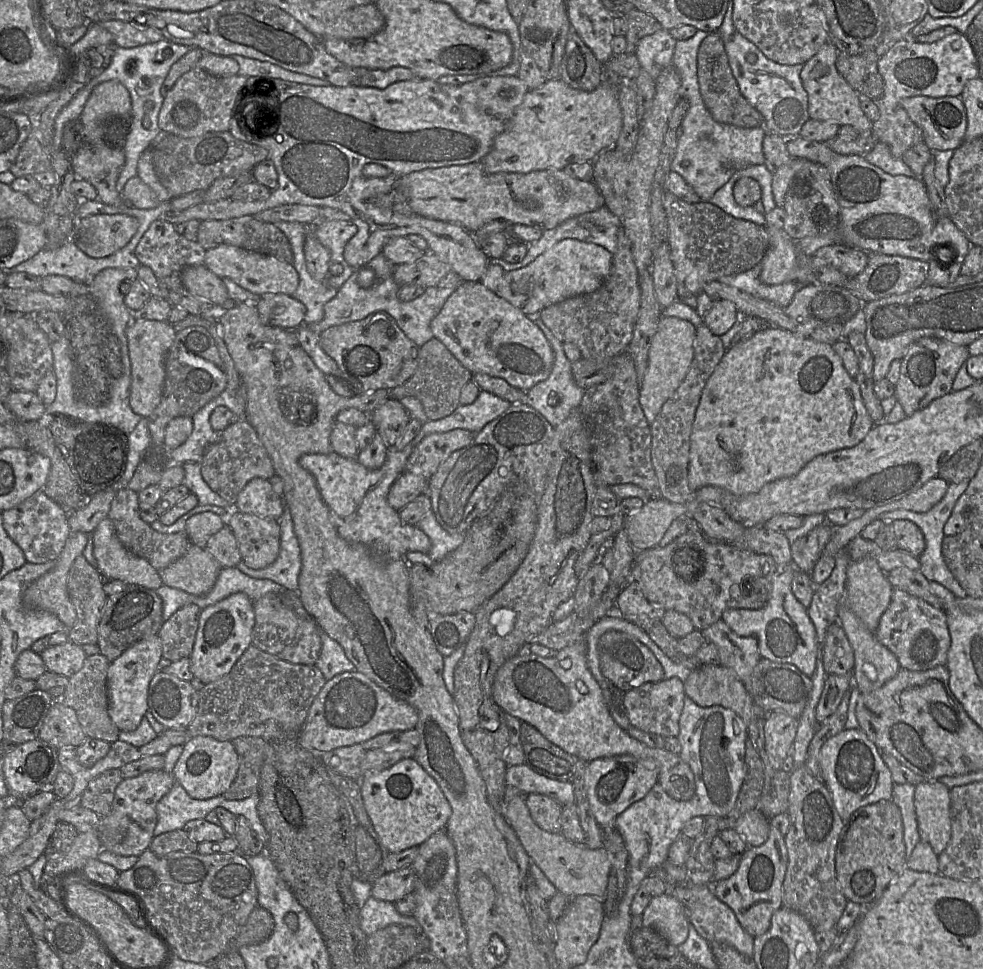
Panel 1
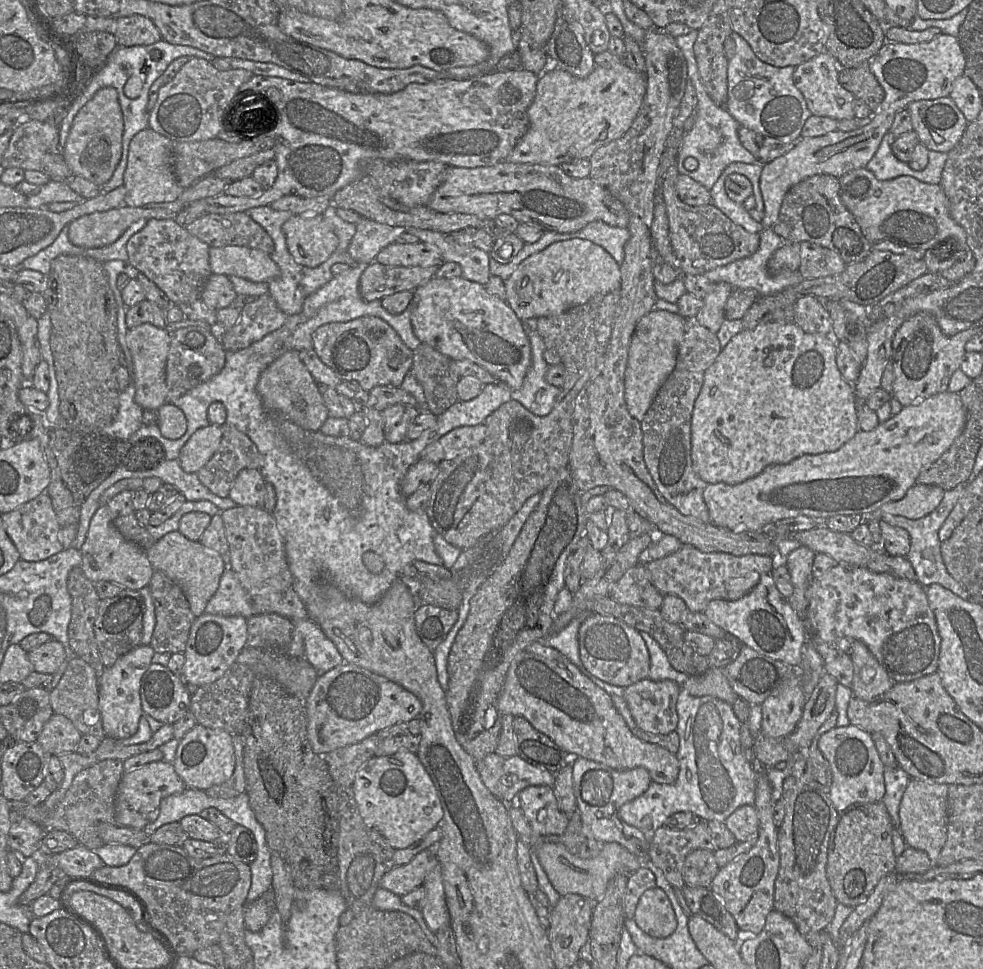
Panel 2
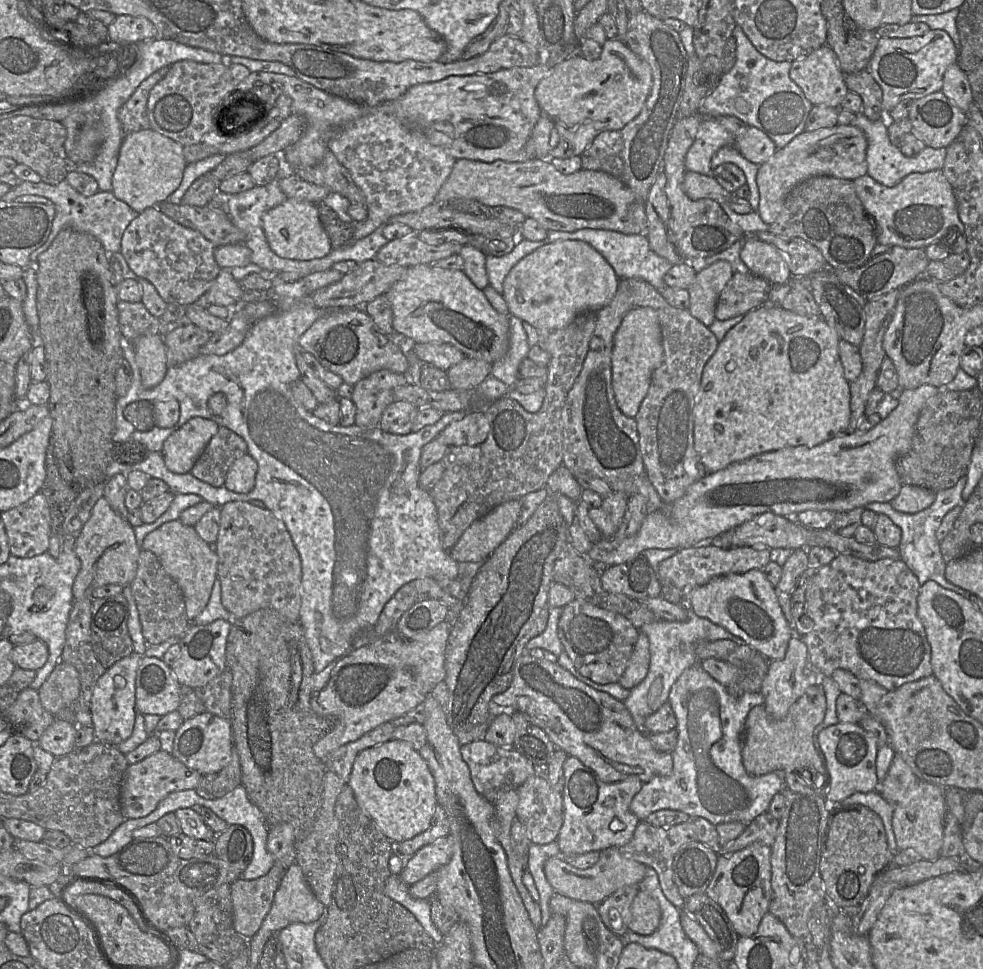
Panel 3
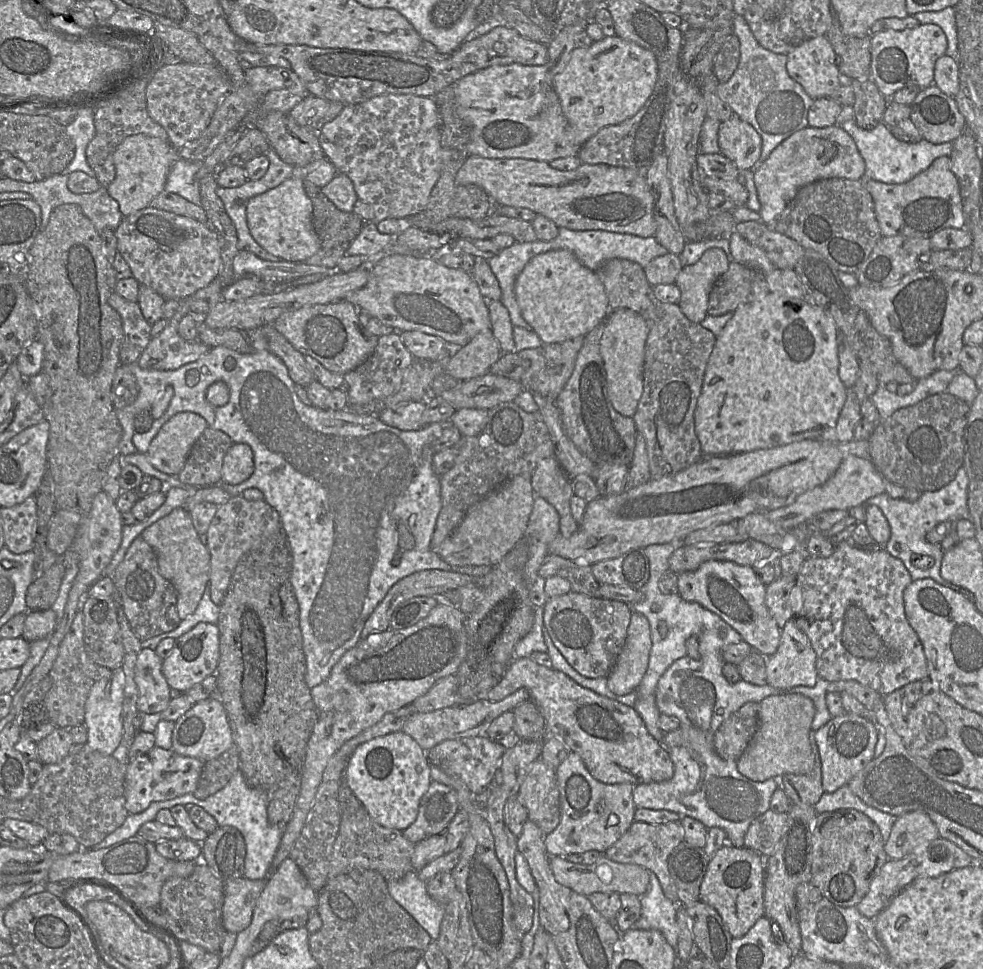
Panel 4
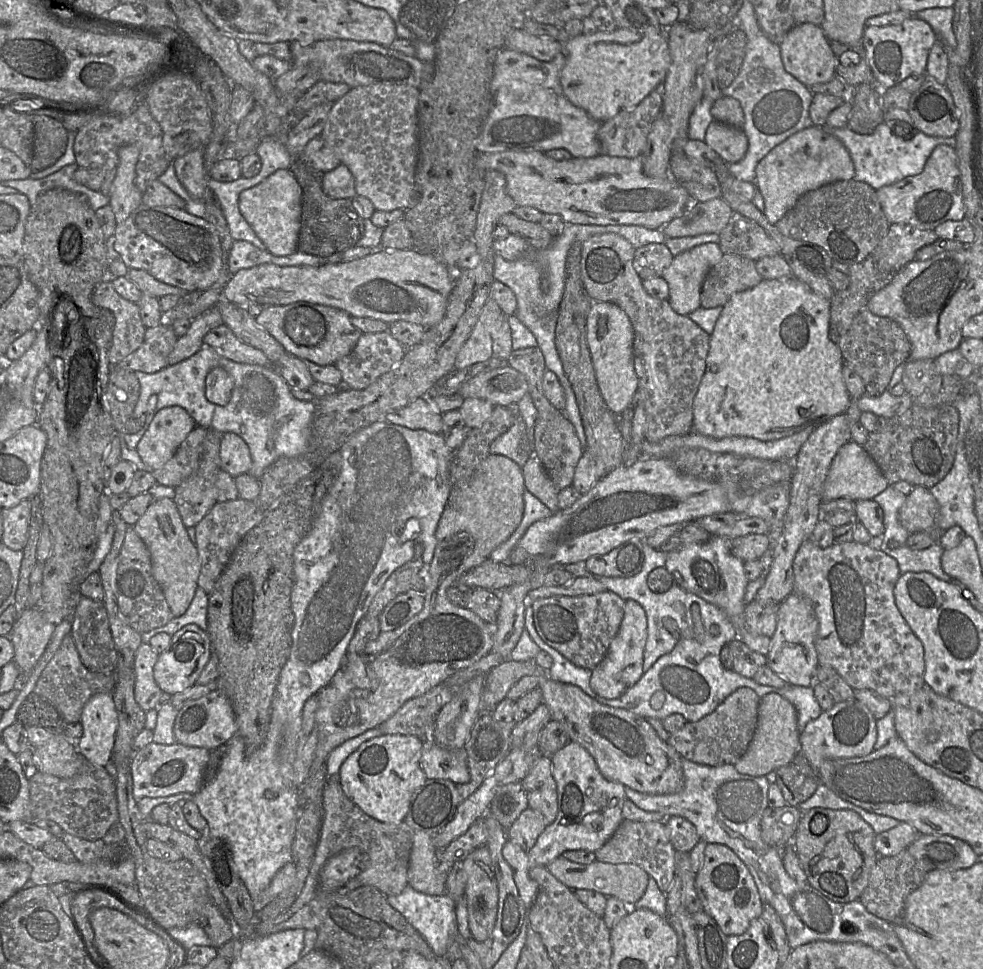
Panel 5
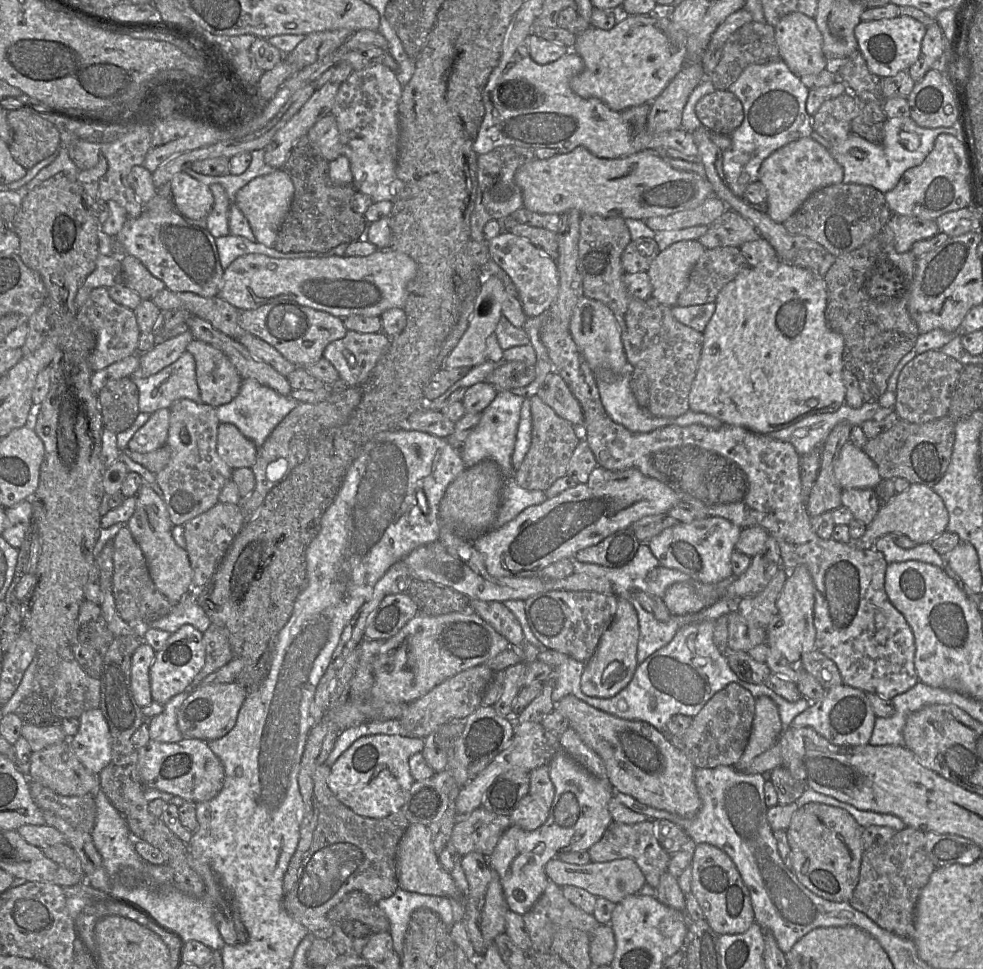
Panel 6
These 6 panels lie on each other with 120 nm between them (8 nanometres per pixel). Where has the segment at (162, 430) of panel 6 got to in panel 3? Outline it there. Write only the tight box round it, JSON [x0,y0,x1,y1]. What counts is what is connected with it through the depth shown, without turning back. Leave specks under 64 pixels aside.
[161,417,219,473]

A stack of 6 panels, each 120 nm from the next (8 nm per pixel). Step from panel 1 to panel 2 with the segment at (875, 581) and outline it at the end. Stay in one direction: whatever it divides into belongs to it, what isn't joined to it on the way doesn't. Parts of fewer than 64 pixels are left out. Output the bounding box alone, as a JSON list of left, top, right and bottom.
[849,641,895,701]

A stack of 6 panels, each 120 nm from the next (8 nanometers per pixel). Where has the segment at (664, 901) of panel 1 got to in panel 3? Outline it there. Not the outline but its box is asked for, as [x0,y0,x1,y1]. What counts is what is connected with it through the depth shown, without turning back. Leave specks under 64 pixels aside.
[628,890,661,935]

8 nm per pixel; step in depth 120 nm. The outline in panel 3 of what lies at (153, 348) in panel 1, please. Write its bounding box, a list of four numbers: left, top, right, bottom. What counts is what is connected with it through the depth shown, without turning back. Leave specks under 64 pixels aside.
[133,334,167,389]

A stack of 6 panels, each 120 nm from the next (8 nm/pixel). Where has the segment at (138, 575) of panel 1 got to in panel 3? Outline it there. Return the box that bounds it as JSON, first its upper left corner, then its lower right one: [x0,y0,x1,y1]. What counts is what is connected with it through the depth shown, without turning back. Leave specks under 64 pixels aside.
[73,496,141,600]

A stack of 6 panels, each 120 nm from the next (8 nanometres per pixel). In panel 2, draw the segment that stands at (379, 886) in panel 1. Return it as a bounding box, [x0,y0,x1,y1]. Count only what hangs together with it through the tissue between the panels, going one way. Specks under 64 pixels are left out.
[380,848,435,897]

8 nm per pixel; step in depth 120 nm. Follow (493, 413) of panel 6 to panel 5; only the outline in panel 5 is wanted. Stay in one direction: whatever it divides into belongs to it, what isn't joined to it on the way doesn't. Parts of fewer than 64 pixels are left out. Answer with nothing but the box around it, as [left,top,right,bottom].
[490,404,531,468]

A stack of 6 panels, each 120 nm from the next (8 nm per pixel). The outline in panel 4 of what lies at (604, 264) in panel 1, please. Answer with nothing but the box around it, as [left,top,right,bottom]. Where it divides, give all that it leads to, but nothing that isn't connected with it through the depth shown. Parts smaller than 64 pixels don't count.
[514,249,610,344]

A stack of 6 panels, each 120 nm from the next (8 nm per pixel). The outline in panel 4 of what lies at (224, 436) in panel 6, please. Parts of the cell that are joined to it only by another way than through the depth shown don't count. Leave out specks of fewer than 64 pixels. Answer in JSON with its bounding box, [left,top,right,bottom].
[222,443,254,485]

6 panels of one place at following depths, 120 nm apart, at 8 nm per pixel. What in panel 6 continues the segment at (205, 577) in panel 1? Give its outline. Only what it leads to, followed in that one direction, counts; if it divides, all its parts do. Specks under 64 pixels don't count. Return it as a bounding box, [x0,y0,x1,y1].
[126,481,193,605]

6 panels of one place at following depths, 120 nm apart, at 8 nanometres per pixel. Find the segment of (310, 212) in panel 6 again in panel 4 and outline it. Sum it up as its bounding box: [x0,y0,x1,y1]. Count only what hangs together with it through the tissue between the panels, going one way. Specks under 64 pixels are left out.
[303,180,364,249]

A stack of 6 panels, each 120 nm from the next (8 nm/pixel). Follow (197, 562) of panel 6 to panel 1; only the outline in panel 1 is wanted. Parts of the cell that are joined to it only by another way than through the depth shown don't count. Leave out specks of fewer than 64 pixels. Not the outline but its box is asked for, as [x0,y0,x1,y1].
[226,509,280,569]

